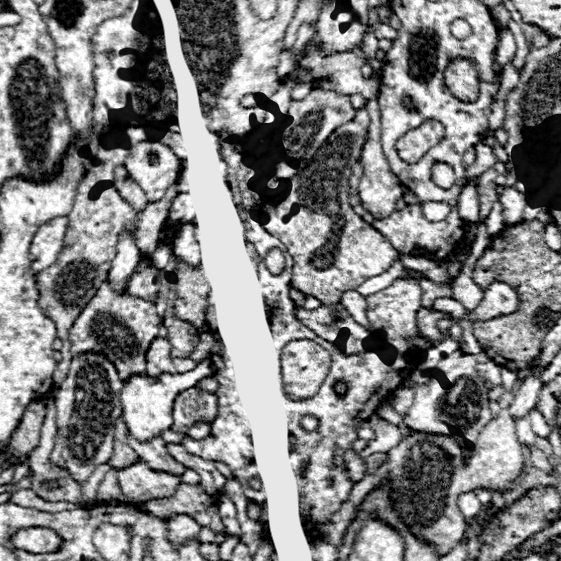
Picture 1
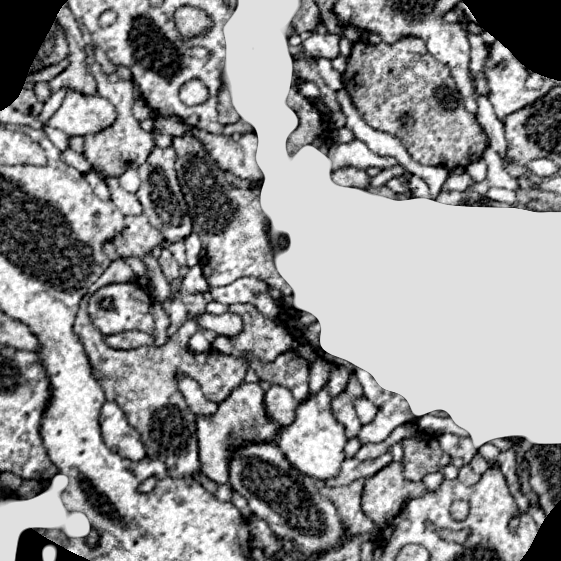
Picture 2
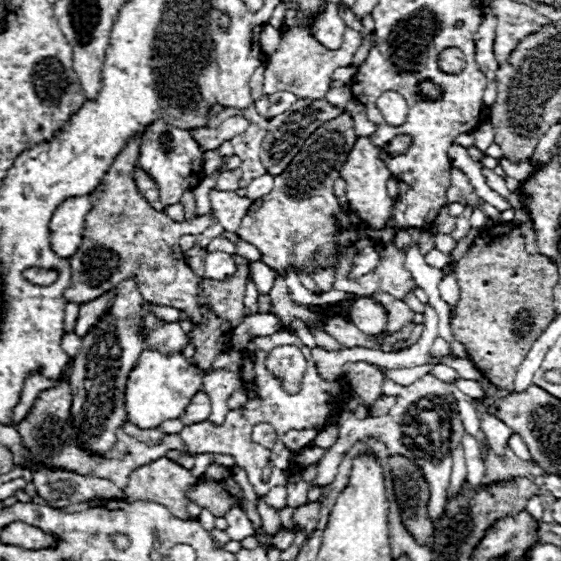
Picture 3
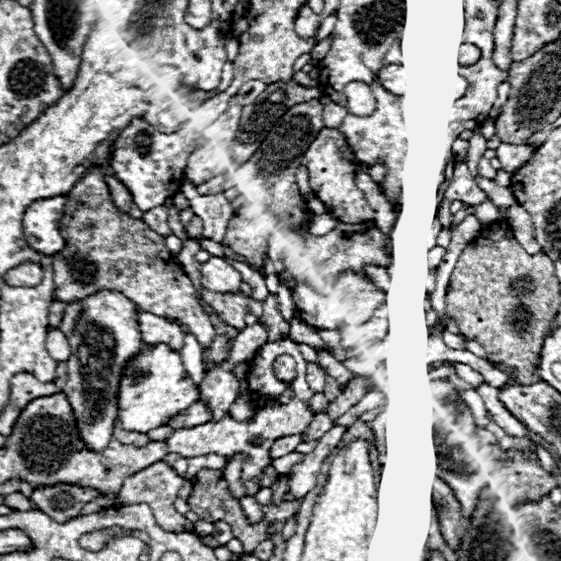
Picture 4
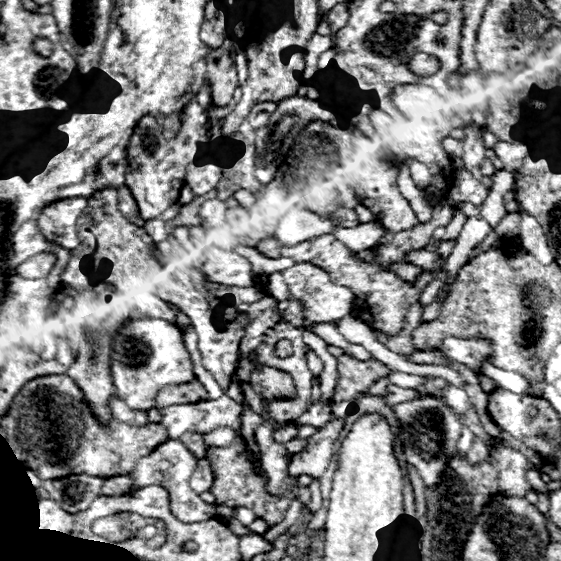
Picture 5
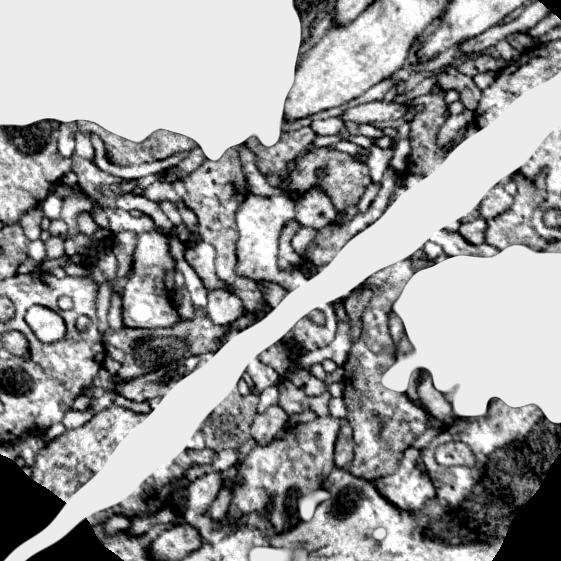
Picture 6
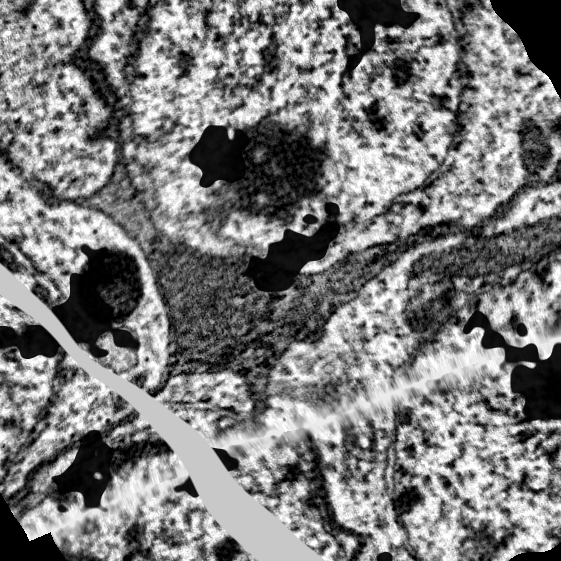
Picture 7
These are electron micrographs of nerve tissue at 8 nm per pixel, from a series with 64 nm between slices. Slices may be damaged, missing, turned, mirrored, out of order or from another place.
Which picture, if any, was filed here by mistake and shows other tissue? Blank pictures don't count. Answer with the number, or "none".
7

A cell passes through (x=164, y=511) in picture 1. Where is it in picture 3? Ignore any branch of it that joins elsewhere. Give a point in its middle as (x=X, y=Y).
(x=217, y=491)

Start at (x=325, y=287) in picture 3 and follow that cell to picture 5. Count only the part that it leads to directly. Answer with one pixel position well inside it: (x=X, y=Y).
(x=382, y=300)

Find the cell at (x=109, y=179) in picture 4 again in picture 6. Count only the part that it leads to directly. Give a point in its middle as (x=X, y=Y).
(x=343, y=453)

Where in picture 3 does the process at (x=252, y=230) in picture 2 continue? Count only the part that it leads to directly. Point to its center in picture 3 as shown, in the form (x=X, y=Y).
(x=300, y=225)

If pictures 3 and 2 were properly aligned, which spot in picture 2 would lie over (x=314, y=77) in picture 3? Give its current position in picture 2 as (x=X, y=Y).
(x=127, y=143)

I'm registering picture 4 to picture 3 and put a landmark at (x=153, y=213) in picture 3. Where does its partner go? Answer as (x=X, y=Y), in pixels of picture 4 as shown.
(x=132, y=218)

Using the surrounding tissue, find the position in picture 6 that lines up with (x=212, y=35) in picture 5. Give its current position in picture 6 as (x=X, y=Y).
(x=186, y=535)

